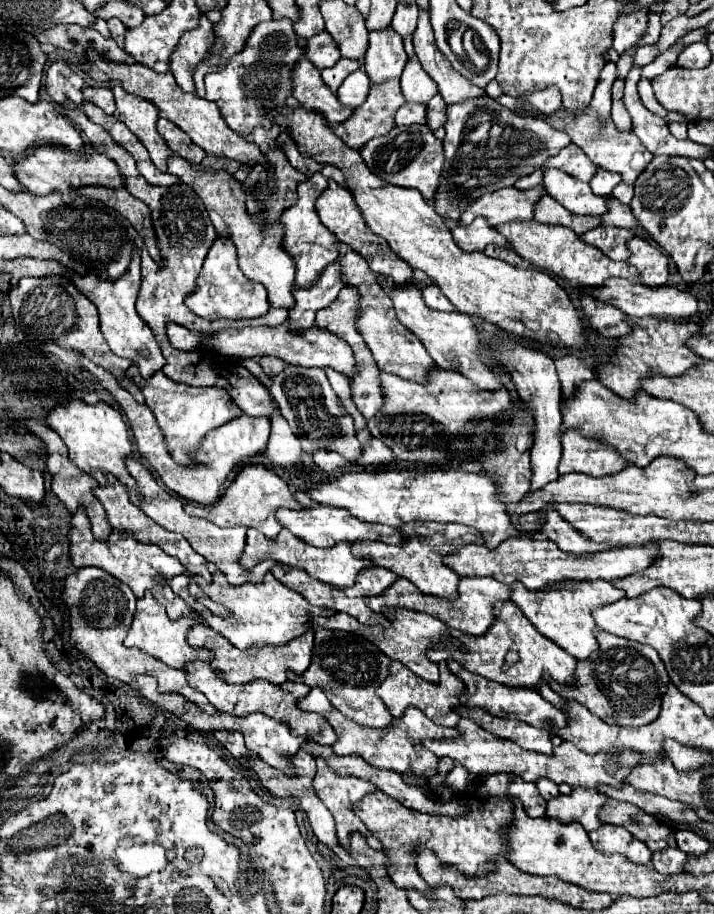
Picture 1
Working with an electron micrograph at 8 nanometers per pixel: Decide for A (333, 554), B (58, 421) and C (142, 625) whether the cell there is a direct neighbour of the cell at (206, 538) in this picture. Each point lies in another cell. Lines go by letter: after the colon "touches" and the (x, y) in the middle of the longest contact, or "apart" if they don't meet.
A: touches (243, 550)
B: touches (132, 478)
C: apart

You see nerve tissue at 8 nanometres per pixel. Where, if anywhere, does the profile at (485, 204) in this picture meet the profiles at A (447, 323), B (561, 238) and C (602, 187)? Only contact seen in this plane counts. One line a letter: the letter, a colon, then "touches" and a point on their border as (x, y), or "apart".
A: apart
B: touches (513, 220)
C: apart

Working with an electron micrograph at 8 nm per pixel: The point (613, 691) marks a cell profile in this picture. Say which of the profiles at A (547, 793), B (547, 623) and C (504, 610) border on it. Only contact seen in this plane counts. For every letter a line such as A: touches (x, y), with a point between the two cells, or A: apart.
A: apart
B: touches (597, 648)
C: touches (561, 682)

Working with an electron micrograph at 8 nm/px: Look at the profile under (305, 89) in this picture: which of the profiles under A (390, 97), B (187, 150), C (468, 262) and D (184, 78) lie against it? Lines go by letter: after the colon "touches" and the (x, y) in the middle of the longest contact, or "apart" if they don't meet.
A: touches (346, 119)
B: apart
C: touches (316, 110)
D: apart

